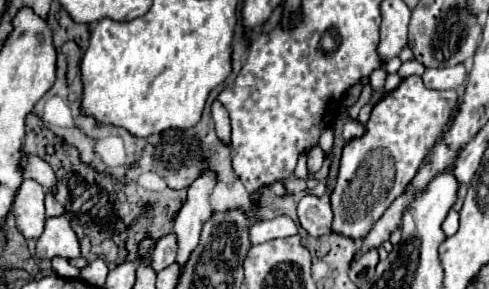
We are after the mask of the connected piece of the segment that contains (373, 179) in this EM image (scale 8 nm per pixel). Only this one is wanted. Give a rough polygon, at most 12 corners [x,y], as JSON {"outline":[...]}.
{"outline":[[410,76],[352,138],[332,232],[364,240],[448,124],[456,90]]}

